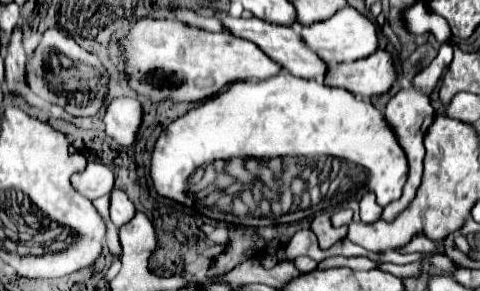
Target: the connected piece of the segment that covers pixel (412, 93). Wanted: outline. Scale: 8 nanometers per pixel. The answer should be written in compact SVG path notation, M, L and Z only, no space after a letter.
M441 44L435 60L433 60L421 74L417 74L417 76L413 78L413 84L411 84L409 88L401 90L401 92L387 104L387 108L385 108L385 112L383 112L383 114L385 114L385 120L389 122L389 126L393 126L393 132L397 134L397 142L401 142L401 148L405 150L405 156L407 156L407 162L409 162L409 174L407 174L407 182L405 182L405 186L403 186L401 198L399 198L397 202L391 202L391 204L385 206L385 210L383 210L383 216L381 216L381 218L387 220L387 222L391 222L399 212L403 212L403 210L409 206L409 202L415 198L415 192L417 192L417 188L419 188L419 184L421 184L423 156L425 156L423 136L425 136L427 128L431 126L431 122L433 122L433 118L435 118L435 110L433 110L431 104L429 104L429 94L431 94L431 90L435 88L435 84L439 82L443 70L449 66L451 58L453 58L451 46L449 46L449 44Z

